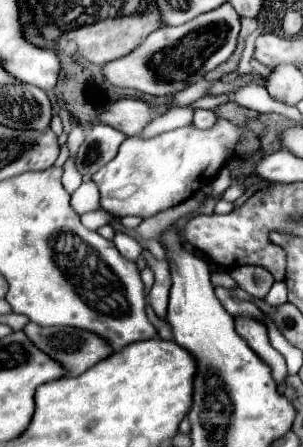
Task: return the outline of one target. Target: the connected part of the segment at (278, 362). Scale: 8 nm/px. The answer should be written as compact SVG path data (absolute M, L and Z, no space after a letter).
M238 316L236 318L236 332L248 342L248 346L272 368L272 376L278 384L282 384L286 380L286 360L282 358L282 354L278 350L274 350L268 342L268 332L266 326L260 320L252 320L252 318L244 318Z

